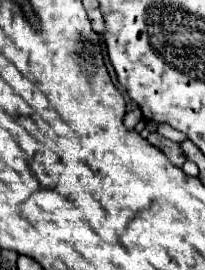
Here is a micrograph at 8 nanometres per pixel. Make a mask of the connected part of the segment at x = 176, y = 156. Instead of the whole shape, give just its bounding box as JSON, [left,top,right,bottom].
[147,132,185,166]

